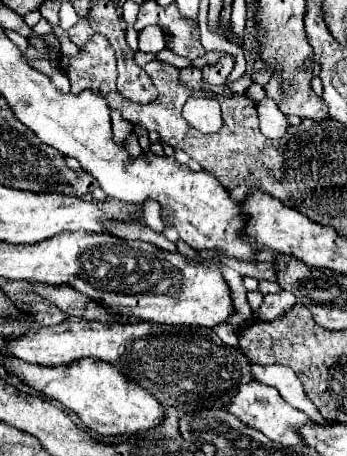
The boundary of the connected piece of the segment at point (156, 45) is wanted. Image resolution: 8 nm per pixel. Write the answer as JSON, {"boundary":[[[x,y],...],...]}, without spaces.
{"boundary":[[[146,29],[144,33],[138,35],[138,43],[140,43],[140,51],[150,51],[150,53],[158,53],[166,47],[166,33],[164,29]]]}

